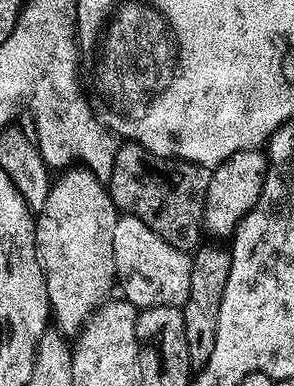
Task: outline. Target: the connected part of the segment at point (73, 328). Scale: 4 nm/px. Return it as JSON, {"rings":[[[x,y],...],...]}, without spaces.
{"rings":[[[75,167],[64,172],[58,182],[50,184],[47,203],[36,214],[37,258],[39,267],[47,283],[47,299],[51,310],[51,321],[56,332],[62,335],[77,335],[90,318],[106,301],[110,300],[115,289],[115,223],[119,210],[109,198],[108,188],[97,180],[94,173],[83,167]]]}

